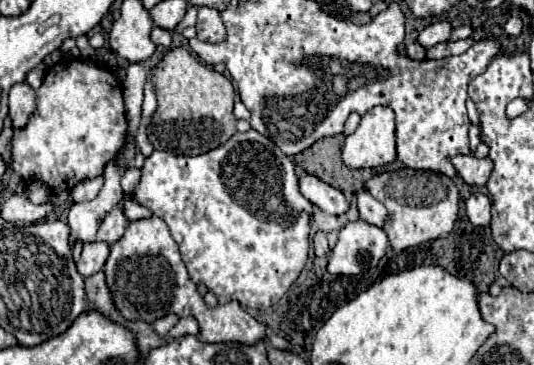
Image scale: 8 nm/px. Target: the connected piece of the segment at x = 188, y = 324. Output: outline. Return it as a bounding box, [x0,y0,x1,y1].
[169,318,199,338]

